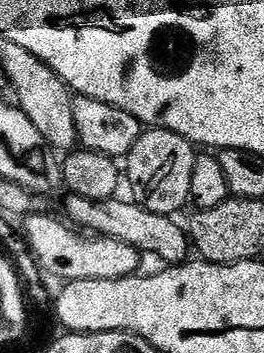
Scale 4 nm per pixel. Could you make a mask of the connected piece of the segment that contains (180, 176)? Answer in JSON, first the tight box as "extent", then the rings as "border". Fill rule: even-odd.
{"extent":[126,129,197,216],"border":[[[148,129],[141,134],[134,149],[126,156],[126,175],[144,194],[142,203],[156,214],[175,216],[192,197],[192,182],[196,165],[197,148],[186,137],[173,131]]]}

